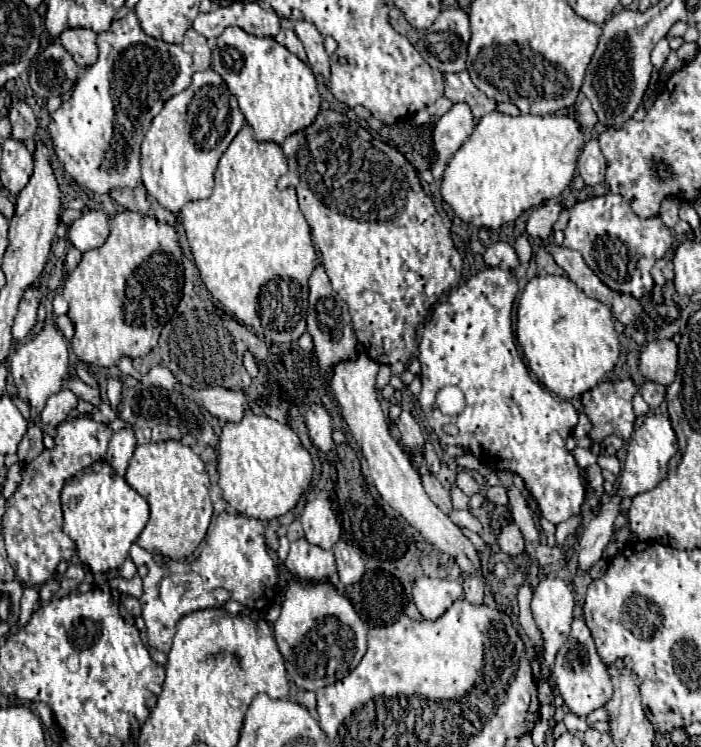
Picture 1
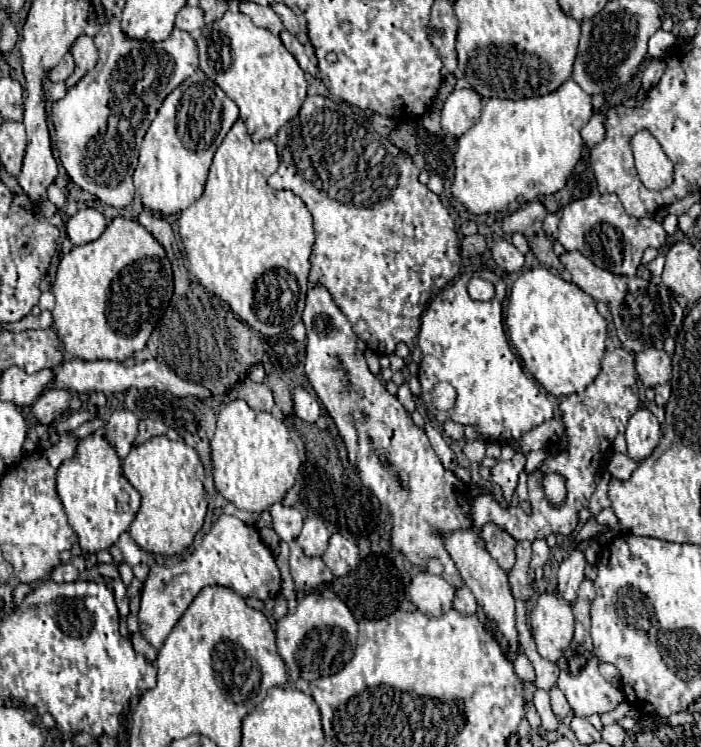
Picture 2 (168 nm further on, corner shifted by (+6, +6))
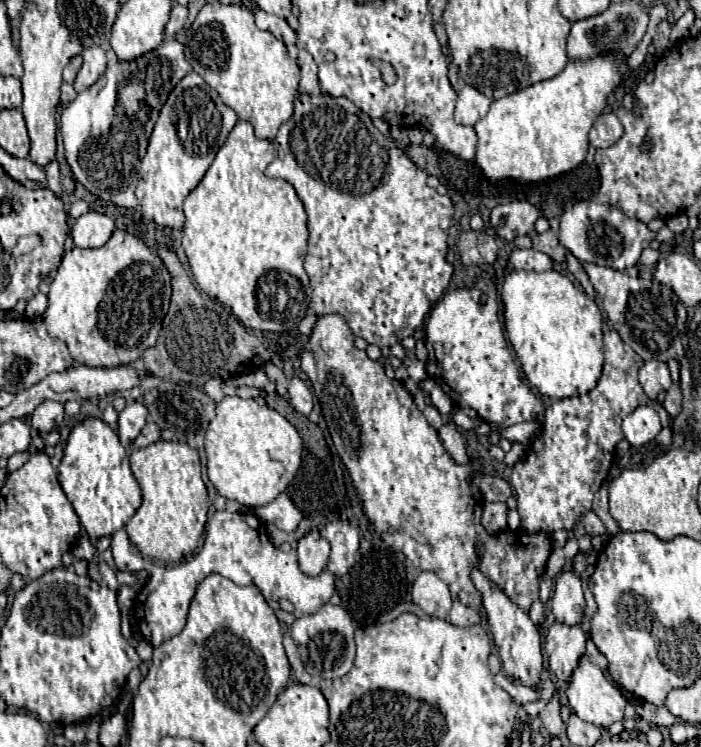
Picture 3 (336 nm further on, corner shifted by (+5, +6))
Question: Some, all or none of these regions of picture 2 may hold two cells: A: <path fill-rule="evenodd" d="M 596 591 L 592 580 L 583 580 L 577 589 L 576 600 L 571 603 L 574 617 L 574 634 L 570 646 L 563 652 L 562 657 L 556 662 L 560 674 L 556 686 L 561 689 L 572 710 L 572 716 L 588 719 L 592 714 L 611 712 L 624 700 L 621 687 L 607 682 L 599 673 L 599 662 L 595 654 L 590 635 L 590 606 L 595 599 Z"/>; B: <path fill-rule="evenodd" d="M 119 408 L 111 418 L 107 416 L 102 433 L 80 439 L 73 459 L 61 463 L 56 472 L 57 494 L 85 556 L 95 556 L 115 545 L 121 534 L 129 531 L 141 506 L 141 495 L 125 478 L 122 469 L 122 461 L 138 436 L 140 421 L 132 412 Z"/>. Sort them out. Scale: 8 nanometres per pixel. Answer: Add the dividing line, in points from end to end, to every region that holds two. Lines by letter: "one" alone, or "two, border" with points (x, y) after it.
A: one
B: two, border (102, 433), (104, 439), (121, 461)

